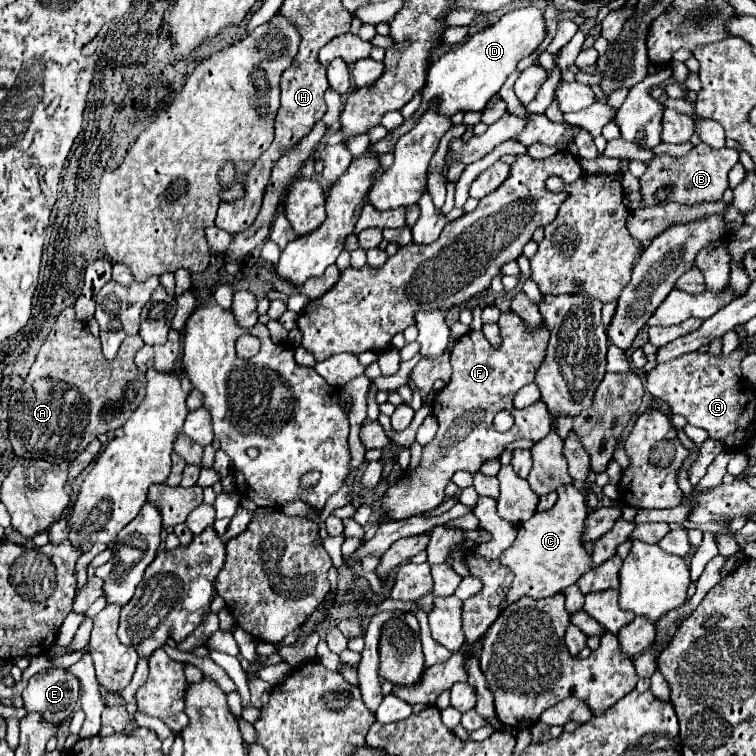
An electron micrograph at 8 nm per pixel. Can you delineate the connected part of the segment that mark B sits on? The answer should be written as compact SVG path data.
M706 143L696 145L688 155L684 157L670 157L670 155L656 155L648 163L648 171L640 177L640 187L642 187L642 197L646 205L656 205L654 191L658 187L670 185L672 193L668 201L678 201L678 203L700 203L700 201L716 201L722 199L724 191L728 189L728 171L738 163L738 149L712 149Z

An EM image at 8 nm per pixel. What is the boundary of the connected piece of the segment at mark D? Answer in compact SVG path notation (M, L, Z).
M526 5L526 7L518 7L518 9L512 9L510 13L502 15L498 19L498 23L478 31L460 49L448 51L436 63L430 65L428 75L426 75L424 93L422 93L422 107L416 111L414 119L404 121L398 129L390 131L386 139L378 141L376 145L370 145L370 149L376 153L392 151L396 139L400 135L408 133L418 123L418 117L426 111L426 107L430 105L430 101L434 97L442 99L440 113L446 113L446 115L454 115L460 109L462 111L482 111L486 107L486 103L490 101L490 97L496 95L500 91L500 87L504 85L504 81L516 71L518 61L532 55L542 45L544 37L546 37L546 21L538 7Z

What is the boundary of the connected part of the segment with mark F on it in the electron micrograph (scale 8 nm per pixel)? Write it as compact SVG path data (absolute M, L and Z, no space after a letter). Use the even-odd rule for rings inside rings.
M516 313L500 315L498 325L502 333L502 345L498 349L488 343L482 331L468 331L456 341L450 355L452 377L432 401L432 411L438 419L438 433L430 445L424 445L426 457L422 457L420 469L412 473L406 469L392 481L390 489L382 497L384 519L398 521L436 509L444 501L444 487L458 469L476 473L484 461L498 459L516 439L530 439L536 443L548 435L550 413L544 401L536 401L524 409L516 409L512 403L514 395L534 381L536 365L540 365L546 353L548 329L542 327L530 333ZM502 409L508 409L516 419L512 429L506 433L498 433L492 425L494 415Z

